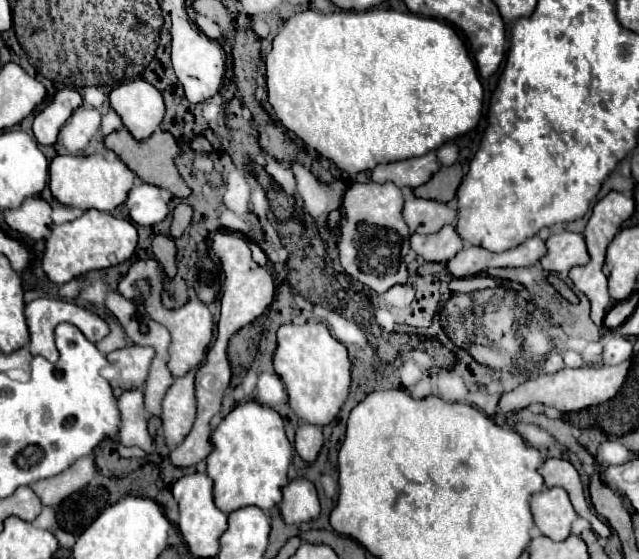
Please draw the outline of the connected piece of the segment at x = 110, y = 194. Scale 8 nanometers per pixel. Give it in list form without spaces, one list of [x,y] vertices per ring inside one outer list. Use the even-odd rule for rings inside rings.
[[[55,155],[49,165],[49,189],[51,195],[69,207],[79,209],[97,209],[97,211],[113,211],[121,203],[125,203],[127,193],[135,181],[135,173],[121,161],[107,161],[101,155]]]

